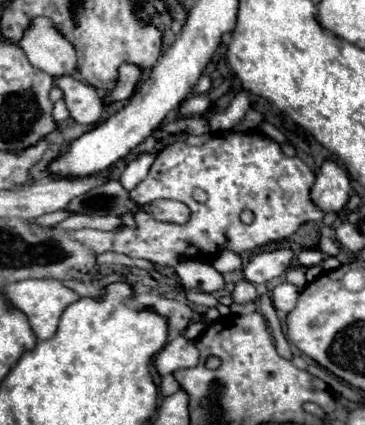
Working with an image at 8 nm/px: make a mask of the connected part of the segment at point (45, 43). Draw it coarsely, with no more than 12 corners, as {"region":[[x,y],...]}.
{"region":[[46,17],[18,45],[52,77],[76,71],[76,51]]}

